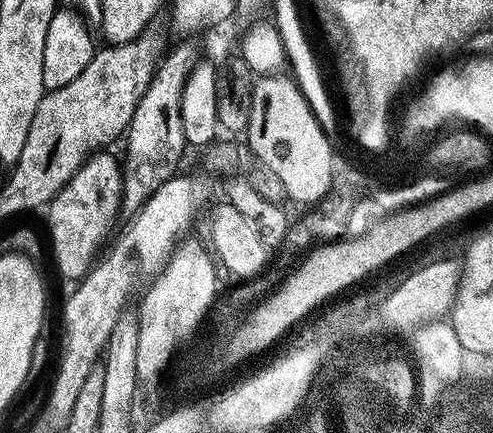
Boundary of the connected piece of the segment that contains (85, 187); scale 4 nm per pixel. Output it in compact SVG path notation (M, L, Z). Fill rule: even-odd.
M100 149L92 153L89 158L85 161L84 164L78 169L77 172L71 177L69 181L65 185L63 185L62 189L50 202L47 204L47 212L49 211L49 239L47 235L47 243L48 246L53 246L53 259L57 262L57 271L62 275L65 279L74 279L74 281L82 280L90 271L90 268L93 267L95 260L98 258L99 252L97 250L100 249L101 246L104 248L106 246L107 240L105 238L109 235L109 230L113 227L113 222L116 221L117 215L120 216L122 214L122 195L124 193L124 181L122 179L122 164L117 163L117 159L115 156L109 152L109 149Z

